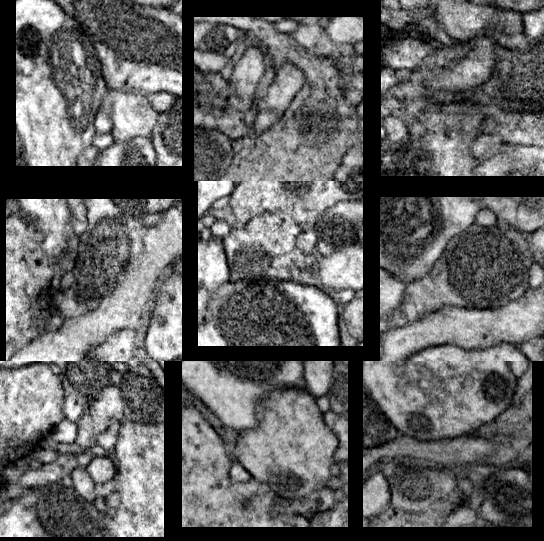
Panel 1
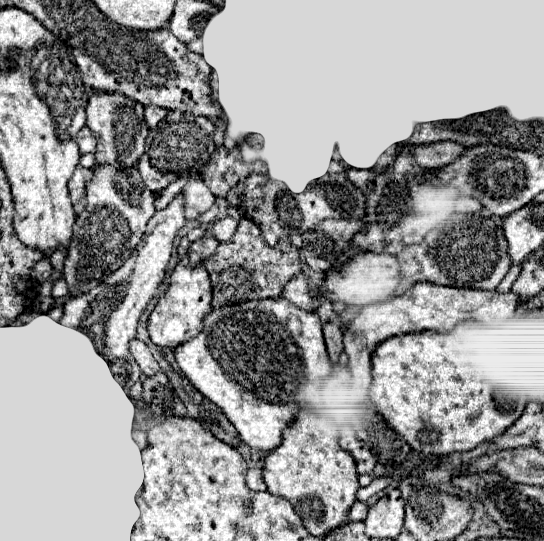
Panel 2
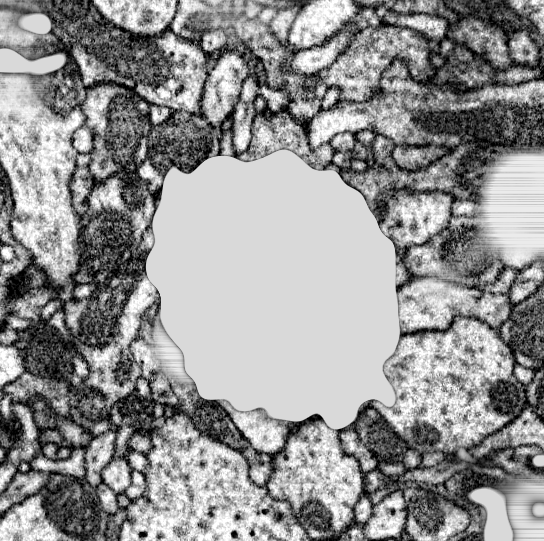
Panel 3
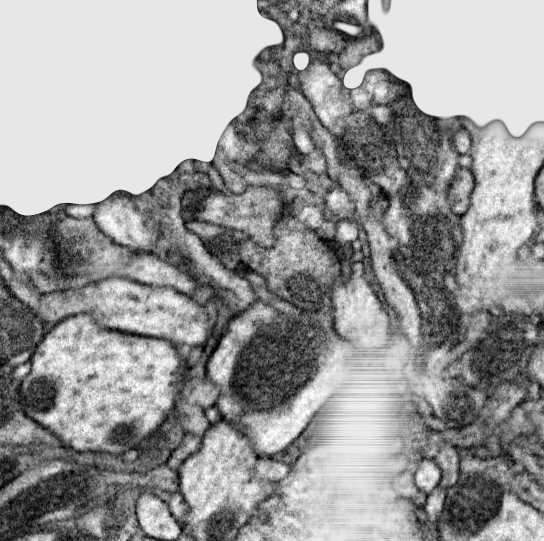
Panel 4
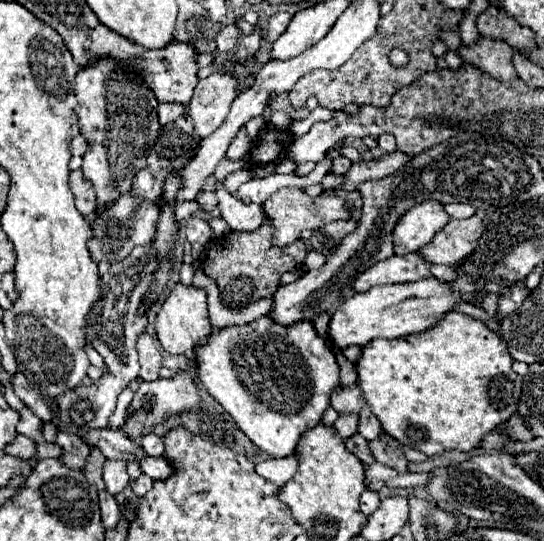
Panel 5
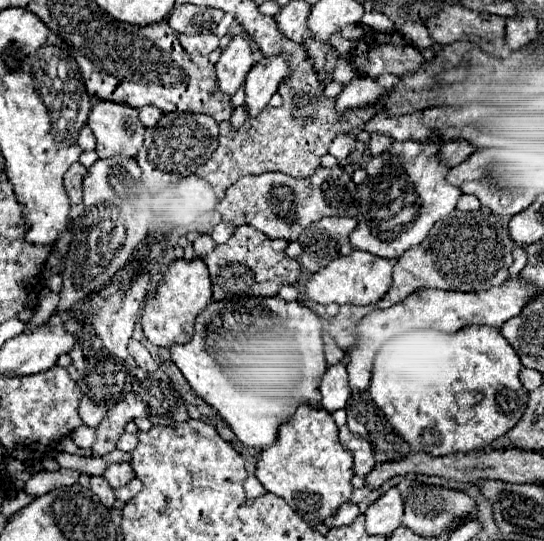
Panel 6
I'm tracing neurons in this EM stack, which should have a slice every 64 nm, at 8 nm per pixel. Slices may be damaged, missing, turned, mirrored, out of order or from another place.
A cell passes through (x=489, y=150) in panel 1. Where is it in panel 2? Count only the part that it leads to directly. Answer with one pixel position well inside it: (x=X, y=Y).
(x=436, y=156)

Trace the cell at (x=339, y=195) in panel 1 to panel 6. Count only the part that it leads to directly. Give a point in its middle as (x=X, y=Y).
(x=281, y=207)

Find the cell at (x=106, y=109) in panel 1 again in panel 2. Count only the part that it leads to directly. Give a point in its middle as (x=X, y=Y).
(x=86, y=139)

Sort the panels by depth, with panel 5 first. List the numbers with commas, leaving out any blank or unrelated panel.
5, 4, 3, 2, 6, 1

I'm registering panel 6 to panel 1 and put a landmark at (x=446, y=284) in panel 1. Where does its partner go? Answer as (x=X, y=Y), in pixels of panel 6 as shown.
(x=429, y=268)

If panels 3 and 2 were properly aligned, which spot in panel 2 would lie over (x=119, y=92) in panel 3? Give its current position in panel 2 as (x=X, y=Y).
(x=119, y=92)

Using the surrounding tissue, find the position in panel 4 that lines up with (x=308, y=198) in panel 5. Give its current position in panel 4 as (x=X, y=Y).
(x=235, y=198)

